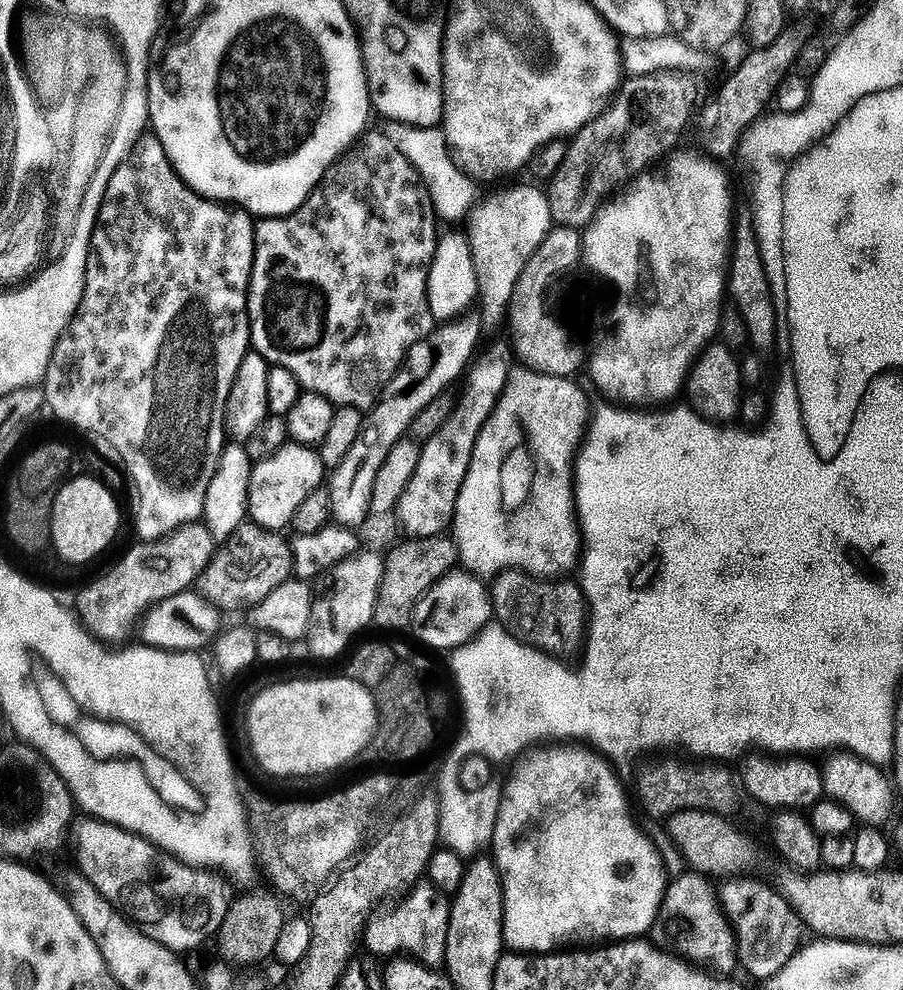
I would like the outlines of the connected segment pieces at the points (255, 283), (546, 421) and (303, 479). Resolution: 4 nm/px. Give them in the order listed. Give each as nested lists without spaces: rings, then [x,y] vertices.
[[[372,130],[360,137],[339,160],[335,160],[318,182],[318,186],[306,198],[297,212],[288,216],[264,218],[256,224],[256,249],[252,263],[252,280],[248,284],[248,325],[252,331],[251,351],[257,352],[269,365],[290,370],[298,378],[301,389],[327,398],[331,404],[341,408],[371,410],[389,391],[388,383],[400,372],[404,359],[411,348],[431,337],[438,321],[432,317],[428,301],[428,270],[436,256],[438,231],[428,221],[424,209],[426,196],[422,191],[422,177],[415,166],[398,150],[394,142],[386,138],[380,130]]]
[[[523,366],[513,367],[509,371],[508,384],[504,387],[504,393],[500,395],[500,401],[496,403],[496,409],[493,410],[492,417],[486,422],[486,426],[474,446],[470,470],[464,479],[464,485],[456,503],[456,515],[452,517],[450,525],[450,532],[454,537],[459,563],[462,565],[463,571],[473,577],[488,576],[487,578],[495,578],[501,572],[515,570],[526,572],[529,576],[537,578],[564,578],[567,577],[564,576],[567,572],[572,572],[575,568],[577,571],[582,560],[582,529],[576,511],[574,473],[580,449],[586,443],[590,427],[590,412],[588,416],[588,400],[584,397],[583,390],[575,384],[576,382],[575,379],[563,376],[543,376],[540,372],[533,372],[532,369]]]
[[[286,443],[253,467],[248,491],[248,516],[251,523],[268,528],[271,532],[283,533],[292,523],[294,510],[298,510],[298,506],[302,506],[302,502],[306,502],[306,498],[310,498],[310,494],[314,494],[325,480],[326,469],[317,449]]]

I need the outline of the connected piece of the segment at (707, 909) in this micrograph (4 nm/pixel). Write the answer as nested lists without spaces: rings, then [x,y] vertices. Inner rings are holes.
[[[691,870],[685,873],[685,876],[669,883],[664,894],[664,903],[660,905],[659,923],[664,923],[669,938],[676,940],[677,946],[681,948],[679,951],[689,961],[707,966],[720,974],[732,974],[738,968],[736,929],[724,912],[721,893],[712,885],[715,883],[709,877]]]

